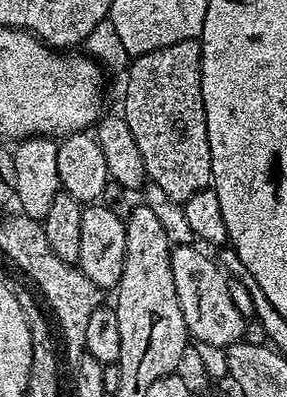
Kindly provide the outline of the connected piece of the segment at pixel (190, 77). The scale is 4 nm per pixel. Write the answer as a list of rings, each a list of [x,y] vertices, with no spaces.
[[[195,39],[171,43],[147,54],[135,56],[130,62],[130,74],[126,77],[126,94],[122,97],[120,112],[140,147],[140,159],[144,159],[146,176],[156,187],[185,203],[196,191],[209,189],[212,185],[212,159],[208,147],[208,123],[202,94],[202,43]]]

